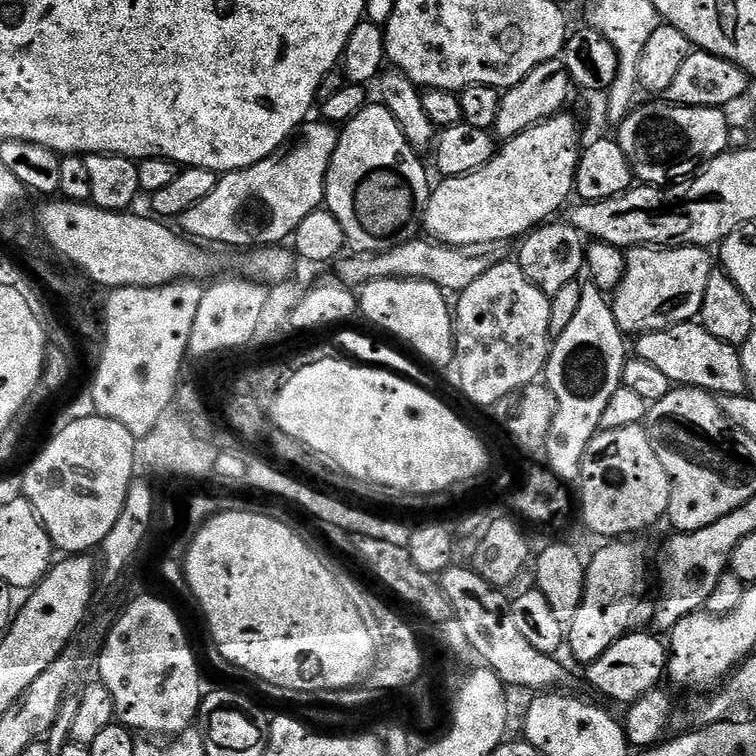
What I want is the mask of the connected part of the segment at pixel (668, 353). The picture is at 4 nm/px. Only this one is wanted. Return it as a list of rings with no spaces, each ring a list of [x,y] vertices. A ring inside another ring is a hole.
[[[698,322],[670,326],[657,332],[643,332],[635,344],[635,355],[653,364],[657,370],[662,370],[673,385],[701,388],[704,392],[720,396],[742,396],[747,393],[746,374],[742,374],[742,358],[737,345],[714,338],[714,334],[710,334],[710,330]]]

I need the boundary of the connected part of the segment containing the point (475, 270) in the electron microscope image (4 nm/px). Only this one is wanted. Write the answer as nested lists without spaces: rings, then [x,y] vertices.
[[[417,238],[402,242],[385,252],[358,252],[345,255],[335,268],[337,267],[336,272],[340,275],[337,277],[353,290],[359,290],[370,282],[394,278],[430,282],[434,286],[443,288],[445,293],[459,294],[462,290],[466,290],[466,286],[482,278],[486,270],[497,264],[498,256],[492,252],[495,251],[465,250],[451,244],[437,244],[428,238]]]

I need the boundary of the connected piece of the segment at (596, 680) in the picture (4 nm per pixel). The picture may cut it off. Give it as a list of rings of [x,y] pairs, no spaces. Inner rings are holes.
[[[637,630],[623,636],[618,642],[606,650],[594,661],[587,665],[588,680],[605,696],[608,700],[613,700],[616,704],[630,706],[636,700],[641,700],[647,692],[653,691],[656,684],[666,676],[668,666],[669,649],[656,636],[651,636],[648,630]]]

